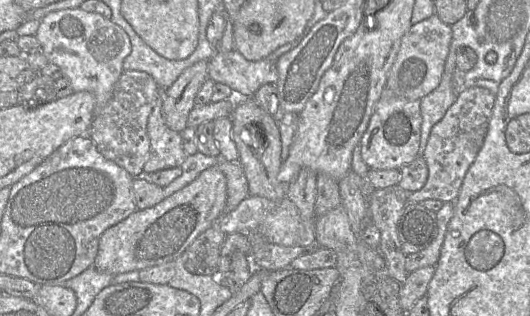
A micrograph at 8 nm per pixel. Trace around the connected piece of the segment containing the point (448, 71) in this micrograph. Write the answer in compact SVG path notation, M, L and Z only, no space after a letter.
M449 50L440 84L434 91L419 101L422 124L417 157L422 156L432 127L444 117L447 110L457 99L458 93L454 87L456 61L455 50Z

